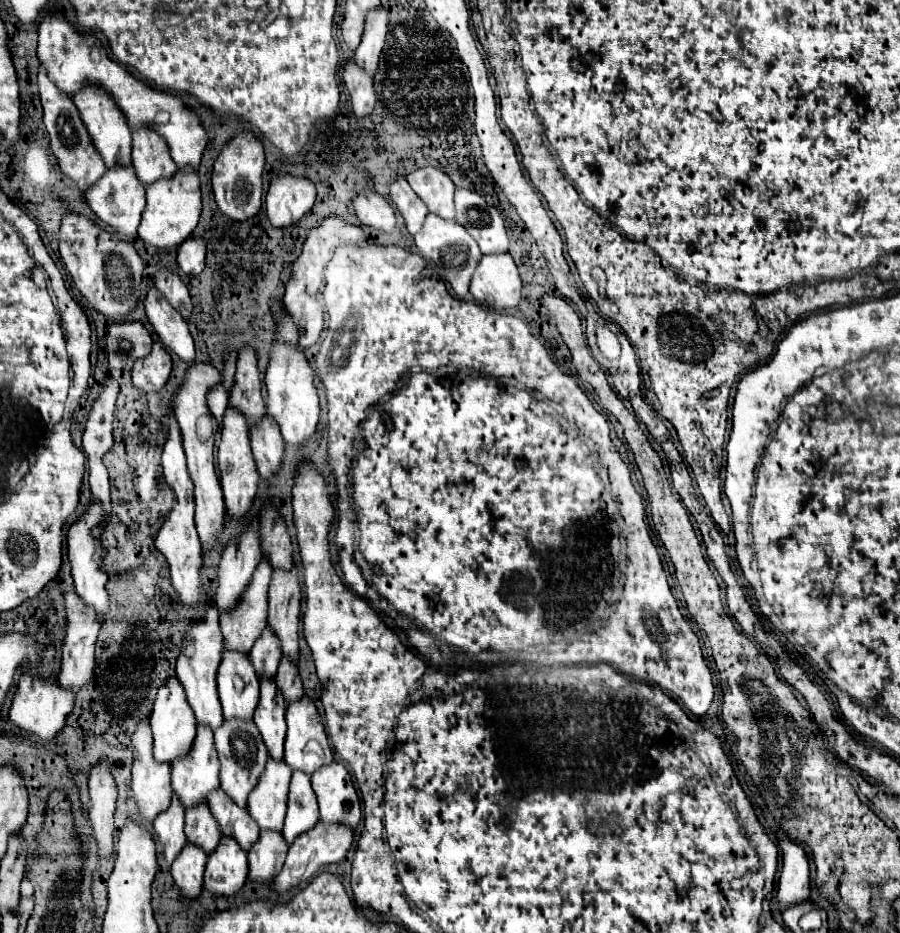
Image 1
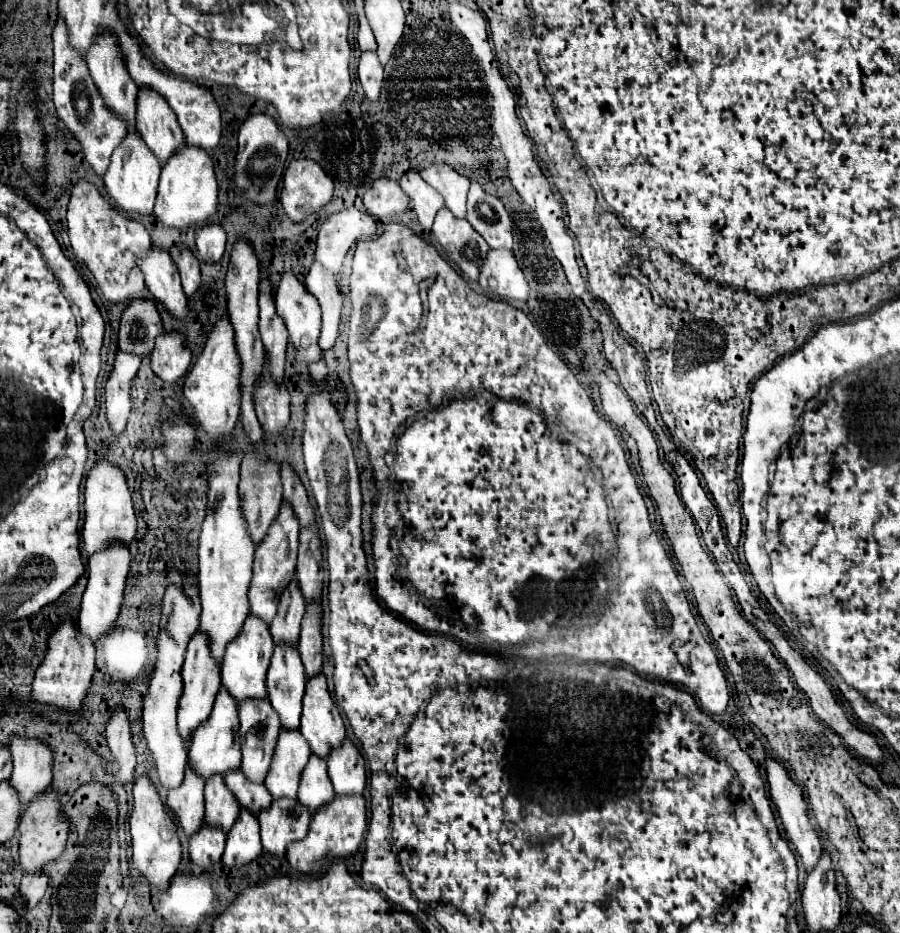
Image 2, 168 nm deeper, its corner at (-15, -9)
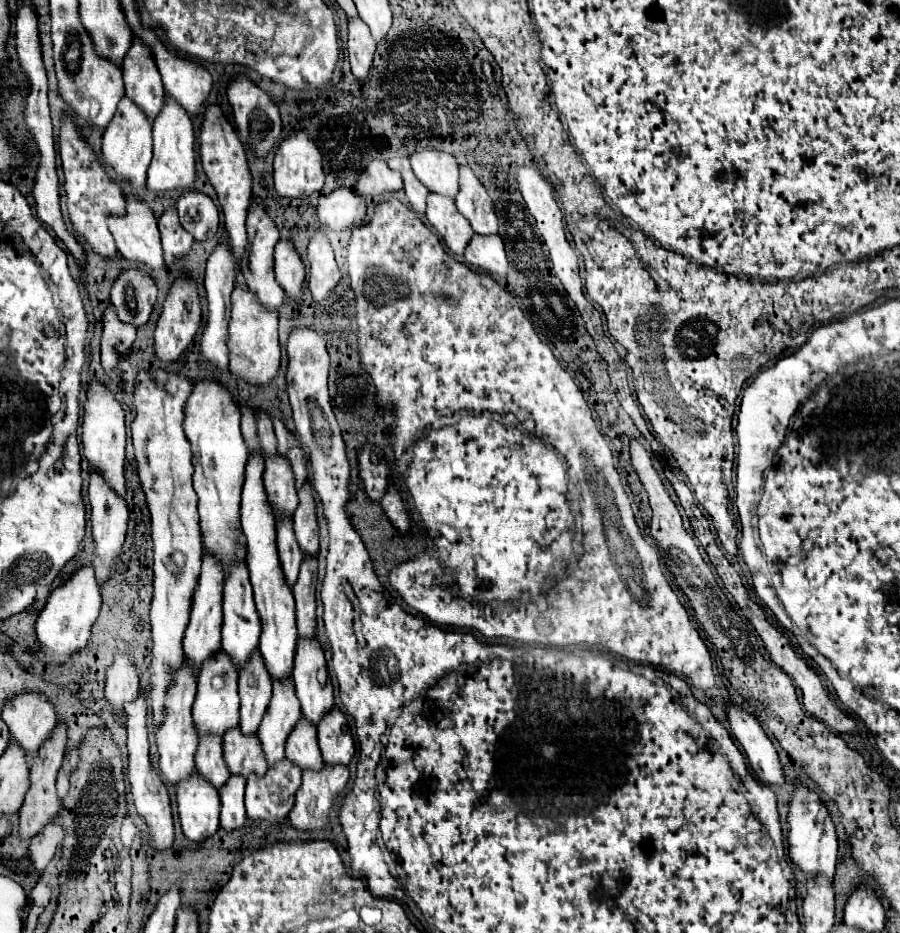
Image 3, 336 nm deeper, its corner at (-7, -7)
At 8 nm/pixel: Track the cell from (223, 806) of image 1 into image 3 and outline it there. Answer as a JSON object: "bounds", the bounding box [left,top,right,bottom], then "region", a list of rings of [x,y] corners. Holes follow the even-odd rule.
{"bounds":[224,726,268,776],"region":[[[240,726],[224,734],[224,760],[232,774],[248,776],[256,772],[262,776],[268,770],[264,750],[260,748],[260,738],[244,736],[244,732],[240,732]]]}

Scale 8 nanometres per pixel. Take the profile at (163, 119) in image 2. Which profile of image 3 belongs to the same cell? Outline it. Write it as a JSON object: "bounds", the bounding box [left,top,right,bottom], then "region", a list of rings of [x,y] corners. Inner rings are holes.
{"bounds":[122,36,166,118],"region":[[[134,36],[128,56],[124,56],[122,72],[126,96],[134,100],[150,118],[154,118],[162,108],[166,92],[156,62],[152,60],[152,52],[148,52],[148,46],[138,36]]]}

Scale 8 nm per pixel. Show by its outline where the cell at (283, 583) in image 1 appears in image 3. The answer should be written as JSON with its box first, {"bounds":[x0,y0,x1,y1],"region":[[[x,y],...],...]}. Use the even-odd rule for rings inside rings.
{"bounds":[294,480,318,556],"region":[[[306,480],[298,492],[300,504],[294,512],[294,532],[302,552],[314,556],[318,552],[318,520],[316,520],[316,502],[310,482]]]}

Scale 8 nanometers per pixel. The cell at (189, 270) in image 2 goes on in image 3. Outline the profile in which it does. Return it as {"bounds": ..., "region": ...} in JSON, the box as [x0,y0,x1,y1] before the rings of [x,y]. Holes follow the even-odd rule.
{"bounds":[158,206,194,266],"region":[[[170,206],[162,212],[158,220],[160,236],[162,236],[162,250],[164,250],[164,260],[168,266],[172,266],[178,258],[186,256],[194,244],[194,238],[182,228],[178,216],[176,216],[176,206]]]}

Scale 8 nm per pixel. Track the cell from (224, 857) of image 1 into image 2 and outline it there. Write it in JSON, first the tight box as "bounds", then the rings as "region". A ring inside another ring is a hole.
{"bounds":[222,810,262,868],"region":[[[242,810],[236,824],[228,832],[222,864],[226,868],[248,866],[248,864],[256,862],[260,858],[260,854],[262,854],[262,846],[260,846],[258,820],[252,814],[248,814],[246,810]]]}

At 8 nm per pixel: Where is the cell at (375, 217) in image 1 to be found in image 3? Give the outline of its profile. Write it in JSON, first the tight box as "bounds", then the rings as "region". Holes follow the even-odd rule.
{"bounds":[356,160,402,198],"region":[[[372,160],[366,166],[366,170],[358,176],[358,182],[356,182],[356,192],[364,198],[384,196],[400,188],[402,188],[400,172],[390,170],[384,160]]]}

